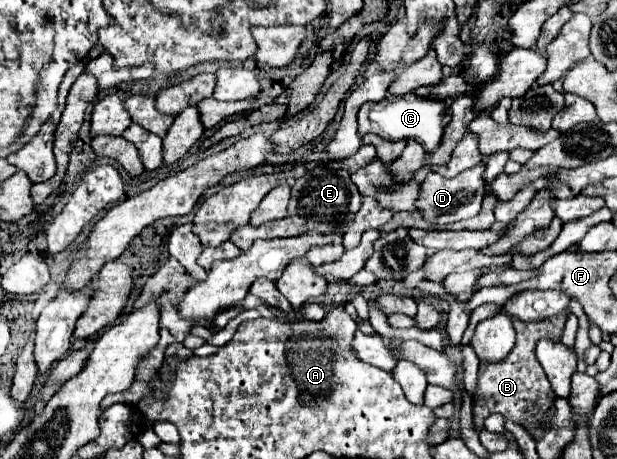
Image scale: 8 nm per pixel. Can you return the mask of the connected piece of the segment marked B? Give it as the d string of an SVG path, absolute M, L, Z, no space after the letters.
M554 316L554 320L538 320L534 324L522 324L522 320L514 320L516 330L516 344L506 356L506 360L494 364L482 364L478 368L478 386L474 390L474 428L476 432L484 430L484 420L498 412L512 420L514 424L522 426L534 440L538 440L538 432L546 428L550 422L550 412L554 412L554 392L552 386L534 354L536 342L542 338L560 342L562 330L568 316Z

